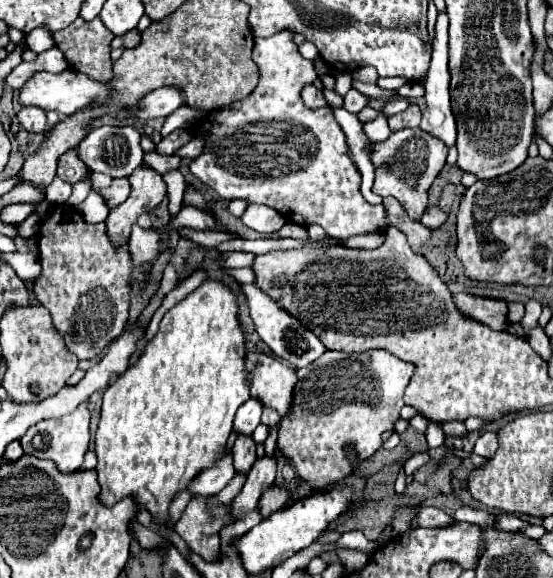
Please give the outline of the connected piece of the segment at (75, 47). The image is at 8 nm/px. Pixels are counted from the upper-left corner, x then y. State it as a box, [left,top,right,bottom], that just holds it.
[54,17,114,81]

